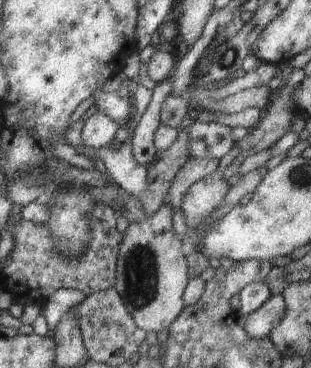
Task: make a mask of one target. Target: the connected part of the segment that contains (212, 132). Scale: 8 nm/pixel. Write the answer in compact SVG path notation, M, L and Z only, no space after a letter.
M194 121L188 129L189 150L192 158L218 158L224 162L232 153L234 138L224 124Z

